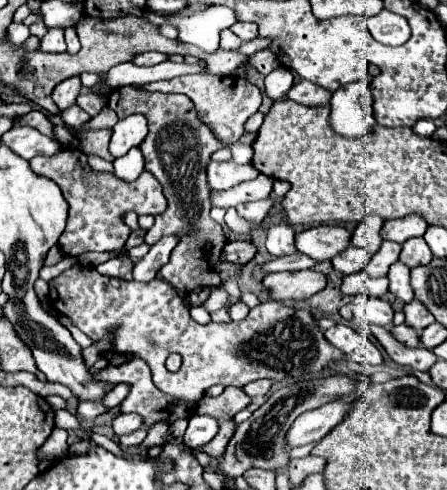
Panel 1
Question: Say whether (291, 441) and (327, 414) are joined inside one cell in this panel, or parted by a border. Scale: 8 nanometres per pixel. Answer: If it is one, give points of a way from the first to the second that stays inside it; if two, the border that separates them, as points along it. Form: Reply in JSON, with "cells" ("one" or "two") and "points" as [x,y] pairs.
{"cells":"one","points":[[308,425]]}

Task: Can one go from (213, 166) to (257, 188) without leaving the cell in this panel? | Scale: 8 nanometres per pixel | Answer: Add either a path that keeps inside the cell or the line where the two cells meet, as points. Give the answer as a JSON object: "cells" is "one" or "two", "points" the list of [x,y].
{"cells":"two","points":[[211,189],[217,189],[218,191],[231,189],[238,183],[242,183],[242,181],[255,179],[260,174]]}

